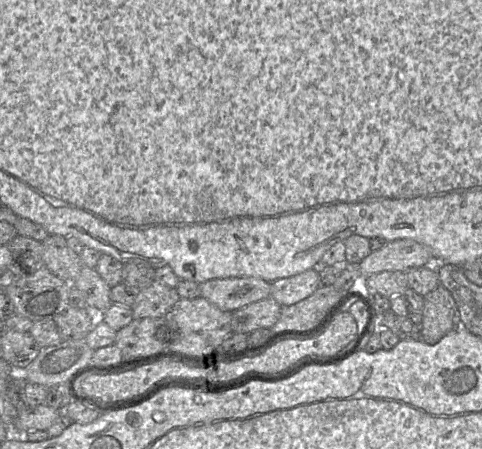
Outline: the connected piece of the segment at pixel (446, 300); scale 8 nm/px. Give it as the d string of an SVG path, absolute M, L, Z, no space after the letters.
M439 285L424 296L419 339L427 344L436 344L457 328L461 328L457 305L451 293Z

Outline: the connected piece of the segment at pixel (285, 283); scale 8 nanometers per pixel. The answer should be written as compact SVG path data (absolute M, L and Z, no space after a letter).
M312 268L294 276L271 283L270 296L283 306L293 305L314 293L321 286L318 268Z

